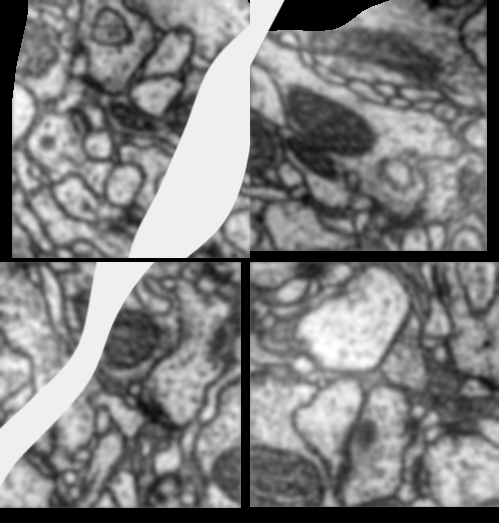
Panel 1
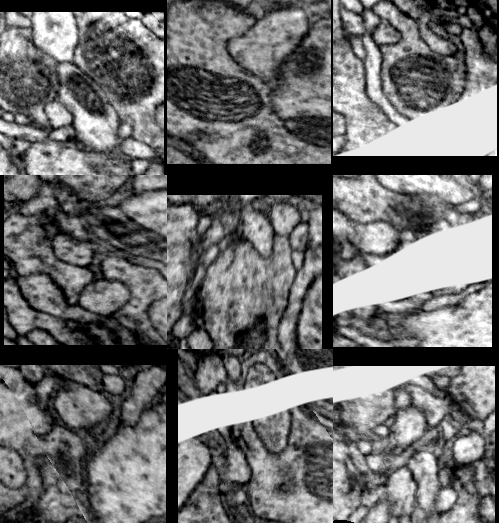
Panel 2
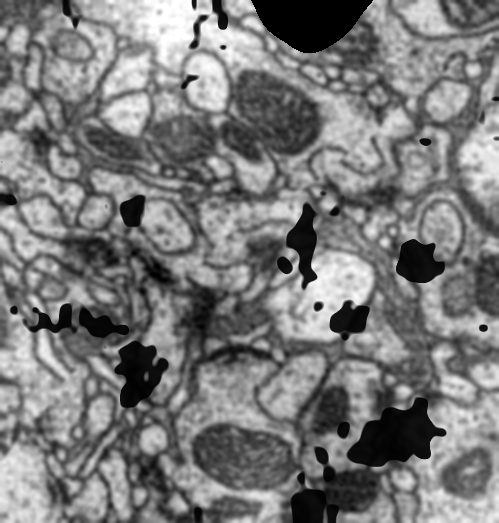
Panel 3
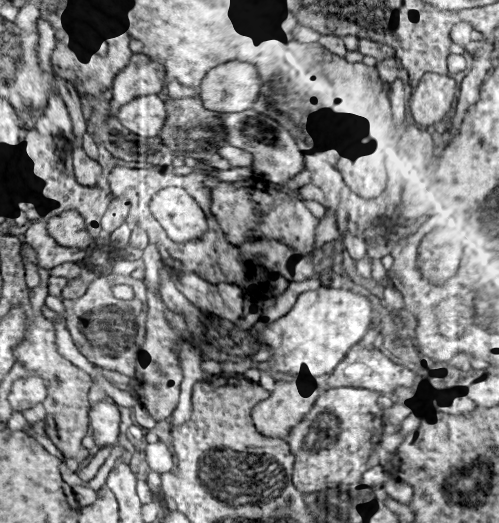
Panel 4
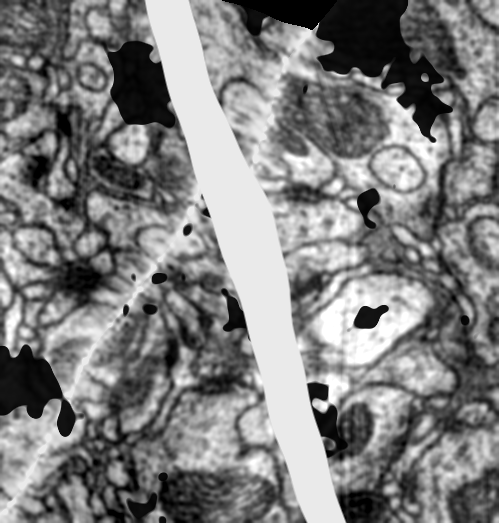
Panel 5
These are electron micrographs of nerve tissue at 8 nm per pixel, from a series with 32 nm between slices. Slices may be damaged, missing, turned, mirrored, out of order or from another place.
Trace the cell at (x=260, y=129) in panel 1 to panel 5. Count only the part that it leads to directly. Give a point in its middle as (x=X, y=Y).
(x=170, y=165)

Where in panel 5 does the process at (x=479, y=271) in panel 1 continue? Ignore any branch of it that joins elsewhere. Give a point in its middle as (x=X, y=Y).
(x=489, y=240)

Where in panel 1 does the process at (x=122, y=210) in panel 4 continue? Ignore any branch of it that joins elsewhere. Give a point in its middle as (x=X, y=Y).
(x=123, y=185)

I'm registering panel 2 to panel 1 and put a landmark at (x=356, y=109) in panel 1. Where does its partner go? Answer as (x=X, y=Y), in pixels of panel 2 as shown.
(x=143, y=46)

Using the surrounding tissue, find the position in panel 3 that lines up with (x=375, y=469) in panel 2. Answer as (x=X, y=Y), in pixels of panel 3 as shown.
(x=71, y=476)

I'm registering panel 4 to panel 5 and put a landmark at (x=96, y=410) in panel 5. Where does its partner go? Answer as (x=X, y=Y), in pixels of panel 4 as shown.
(x=126, y=399)

